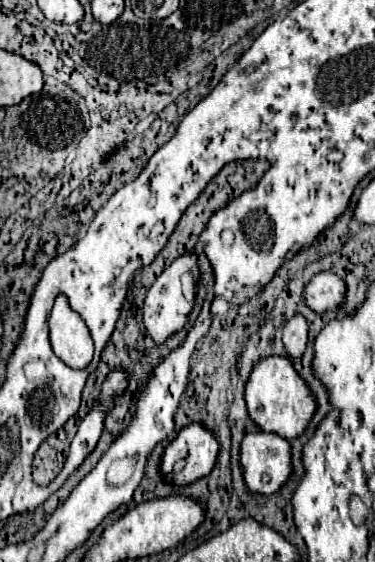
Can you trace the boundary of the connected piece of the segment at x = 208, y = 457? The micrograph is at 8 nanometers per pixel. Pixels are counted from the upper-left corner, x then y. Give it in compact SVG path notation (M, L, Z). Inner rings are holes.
M202 425L184 427L178 437L164 449L160 459L160 475L174 485L192 485L206 477L218 457L218 441Z

